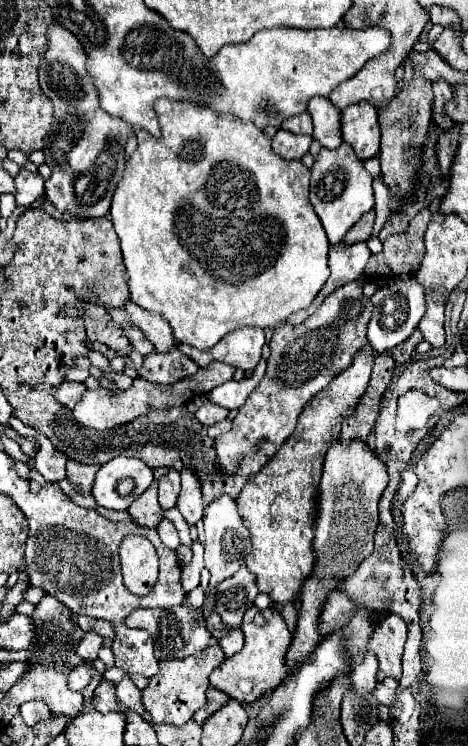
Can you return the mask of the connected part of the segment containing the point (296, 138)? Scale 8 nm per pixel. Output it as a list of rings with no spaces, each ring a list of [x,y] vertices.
[[[278,130],[276,136],[272,138],[272,148],[284,160],[300,160],[308,152],[310,142],[312,142],[312,136]]]

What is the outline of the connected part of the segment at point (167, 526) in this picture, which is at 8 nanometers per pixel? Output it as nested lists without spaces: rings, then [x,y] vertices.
[[[160,520],[160,524],[156,526],[156,532],[158,532],[158,536],[160,536],[160,540],[164,542],[164,544],[168,544],[168,548],[172,548],[172,550],[176,550],[178,546],[180,546],[180,538],[178,538],[178,532],[176,532],[176,528],[174,528],[174,524],[170,522],[170,520]]]

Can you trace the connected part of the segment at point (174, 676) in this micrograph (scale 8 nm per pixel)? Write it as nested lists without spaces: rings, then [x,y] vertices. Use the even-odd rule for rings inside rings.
[[[210,646],[196,656],[188,656],[182,660],[162,660],[158,674],[152,676],[148,680],[148,686],[142,690],[142,704],[150,712],[152,722],[174,726],[186,724],[194,716],[194,712],[206,704],[204,692],[208,688],[208,676],[224,662],[224,658],[226,656],[220,646]]]

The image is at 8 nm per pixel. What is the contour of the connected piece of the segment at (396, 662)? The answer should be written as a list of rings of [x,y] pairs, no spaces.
[[[390,614],[380,624],[376,624],[370,640],[368,652],[374,652],[378,658],[376,678],[398,680],[402,674],[402,648],[406,644],[406,624],[400,616]]]

